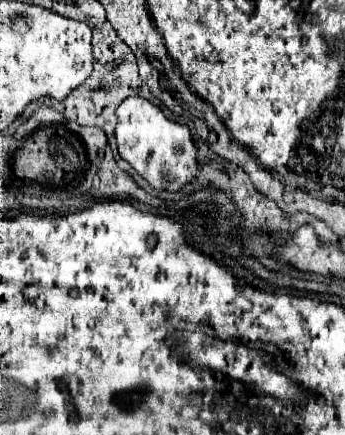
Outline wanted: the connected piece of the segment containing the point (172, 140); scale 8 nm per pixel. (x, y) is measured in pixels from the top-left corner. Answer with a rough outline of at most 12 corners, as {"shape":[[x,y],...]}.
{"shape":[[130,97],[120,157],[154,189],[178,191],[196,175],[186,125]]}

